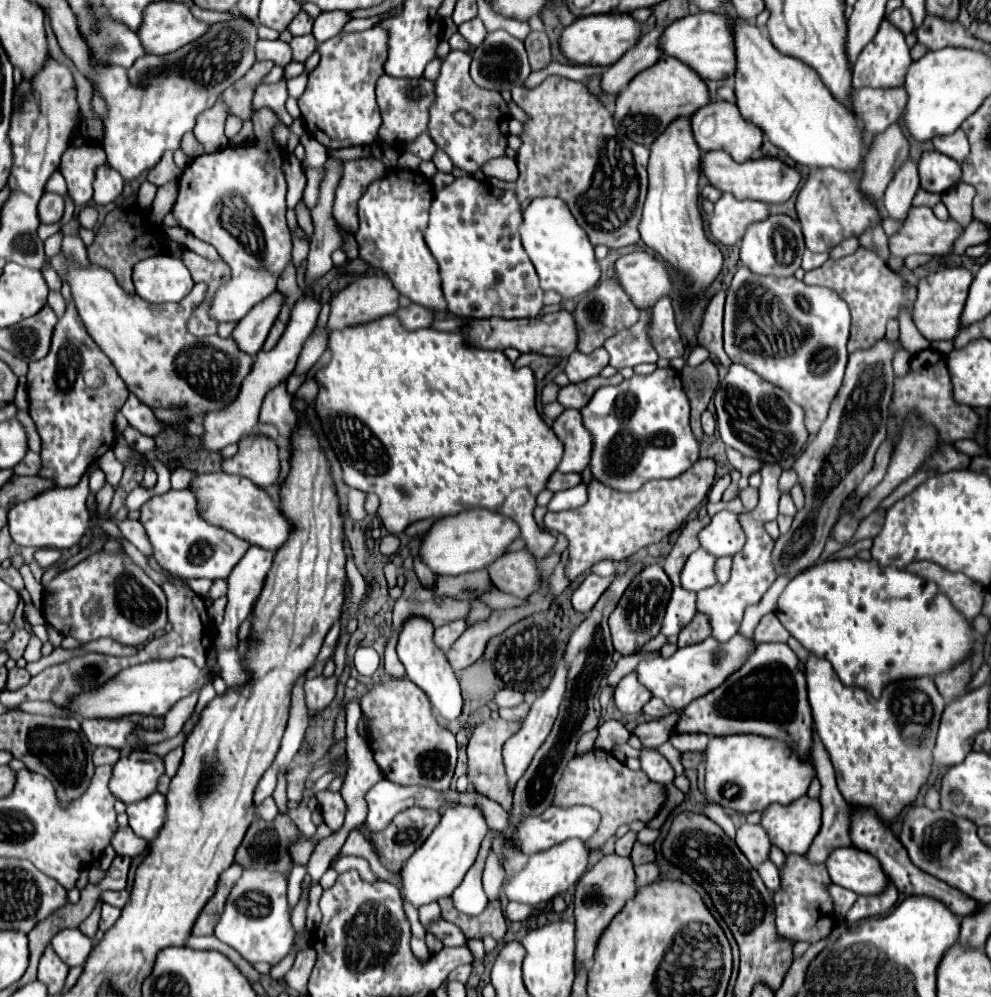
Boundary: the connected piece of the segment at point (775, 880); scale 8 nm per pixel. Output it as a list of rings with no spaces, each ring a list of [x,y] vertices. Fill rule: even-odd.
[[[768,860],[768,862],[764,862],[760,868],[758,868],[758,874],[762,876],[762,880],[764,880],[764,884],[766,884],[766,888],[770,890],[770,892],[776,892],[778,888],[780,888],[780,872],[778,872],[778,868]]]

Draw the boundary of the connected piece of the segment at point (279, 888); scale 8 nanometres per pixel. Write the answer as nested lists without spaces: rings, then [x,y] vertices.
[[[246,868],[226,898],[224,912],[216,924],[216,938],[232,946],[244,960],[266,962],[276,966],[282,962],[294,946],[294,926],[290,922],[292,908],[288,904],[288,874],[280,874],[264,868]]]

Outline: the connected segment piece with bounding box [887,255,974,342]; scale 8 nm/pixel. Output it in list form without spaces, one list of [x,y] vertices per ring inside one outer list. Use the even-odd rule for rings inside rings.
[[[890,255],[887,264],[894,272],[900,273],[908,282],[917,287],[918,300],[914,304],[914,324],[922,332],[922,336],[930,342],[952,340],[960,328],[960,316],[966,306],[970,284],[974,280],[972,272],[966,268],[946,268],[919,280],[904,266],[901,258]]]

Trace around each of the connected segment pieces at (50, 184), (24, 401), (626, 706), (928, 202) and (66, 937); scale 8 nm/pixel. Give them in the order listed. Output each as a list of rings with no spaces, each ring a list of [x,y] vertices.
[[[57,170],[52,174],[46,183],[45,191],[56,192],[62,195],[67,192],[66,181],[60,171]]]
[[[20,378],[16,398],[14,398],[14,406],[16,406],[16,410],[24,410],[24,412],[28,412],[28,408],[30,408],[30,402],[26,396],[26,378]]]
[[[630,672],[624,676],[614,692],[614,704],[622,714],[640,714],[642,706],[652,698],[652,694],[636,680],[636,674]]]
[[[918,190],[914,198],[914,206],[930,206],[934,208],[940,202],[940,194],[930,194],[926,190]]]
[[[62,930],[52,938],[50,946],[68,966],[78,966],[86,962],[92,950],[92,940],[80,930]]]

